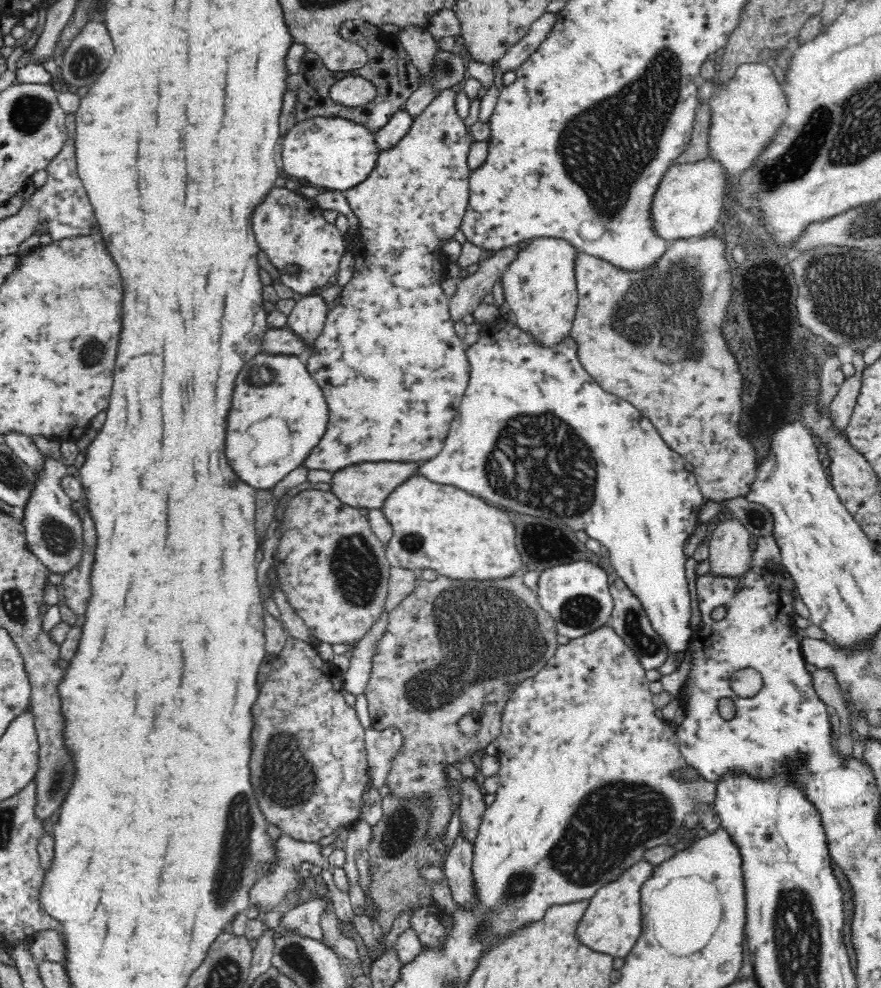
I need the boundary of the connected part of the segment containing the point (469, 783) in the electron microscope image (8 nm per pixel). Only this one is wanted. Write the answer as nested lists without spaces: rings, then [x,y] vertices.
[[[480,778],[462,780],[460,789],[462,789],[462,804],[460,804],[459,817],[462,833],[464,833],[464,837],[475,842],[487,808],[483,800],[484,790]]]

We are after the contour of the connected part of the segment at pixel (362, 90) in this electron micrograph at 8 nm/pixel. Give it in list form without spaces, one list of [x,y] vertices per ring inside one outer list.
[[[348,73],[330,88],[329,93],[332,100],[344,106],[358,106],[370,102],[376,96],[376,88],[362,76]]]

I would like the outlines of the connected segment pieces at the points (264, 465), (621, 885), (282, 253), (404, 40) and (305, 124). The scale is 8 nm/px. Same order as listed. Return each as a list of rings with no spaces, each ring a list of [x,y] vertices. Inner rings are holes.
[[[258,353],[240,370],[226,428],[226,456],[240,481],[257,490],[272,489],[286,474],[302,465],[318,444],[328,424],[328,406],[322,389],[310,376],[303,358],[296,355]]]
[[[638,862],[638,864],[630,866],[628,870],[624,870],[618,880],[602,886],[594,894],[594,898],[590,900],[588,910],[576,928],[576,938],[584,946],[588,946],[596,952],[604,952],[604,954],[618,956],[618,958],[628,956],[642,930],[640,889],[650,874],[652,874],[652,864],[650,862]]]
[[[274,184],[252,213],[252,230],[259,249],[266,252],[278,272],[296,266],[295,273],[280,273],[280,282],[302,295],[329,285],[330,278],[338,272],[338,265],[346,252],[344,234],[335,224],[324,219],[316,201],[308,199],[285,186]]]
[[[408,24],[408,26],[402,26],[398,37],[419,72],[426,74],[430,70],[428,66],[430,66],[430,62],[434,62],[434,54],[438,52],[439,48],[435,37],[432,36],[426,25]]]
[[[314,117],[299,123],[284,136],[280,164],[284,172],[296,178],[306,178],[313,186],[347,191],[364,182],[377,165],[379,154],[376,132],[361,122],[345,118]]]

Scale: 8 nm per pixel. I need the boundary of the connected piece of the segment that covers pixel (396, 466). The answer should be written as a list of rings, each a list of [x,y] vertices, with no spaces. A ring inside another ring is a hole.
[[[381,462],[360,463],[347,466],[345,469],[337,470],[332,474],[329,484],[330,491],[348,506],[354,508],[382,508],[386,498],[394,492],[397,486],[412,477],[421,463],[408,462]]]

